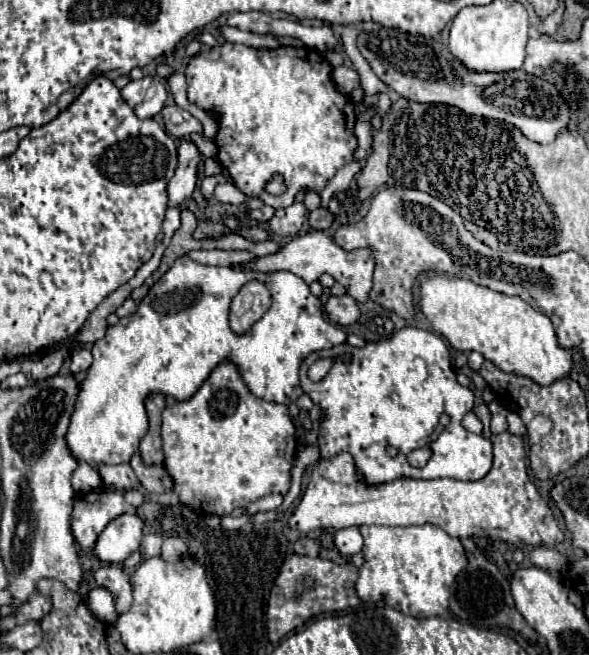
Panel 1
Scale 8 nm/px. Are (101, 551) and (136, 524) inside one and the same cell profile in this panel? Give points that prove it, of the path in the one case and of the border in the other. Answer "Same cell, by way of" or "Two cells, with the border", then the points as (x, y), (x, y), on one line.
Same cell, by way of (110, 547)

